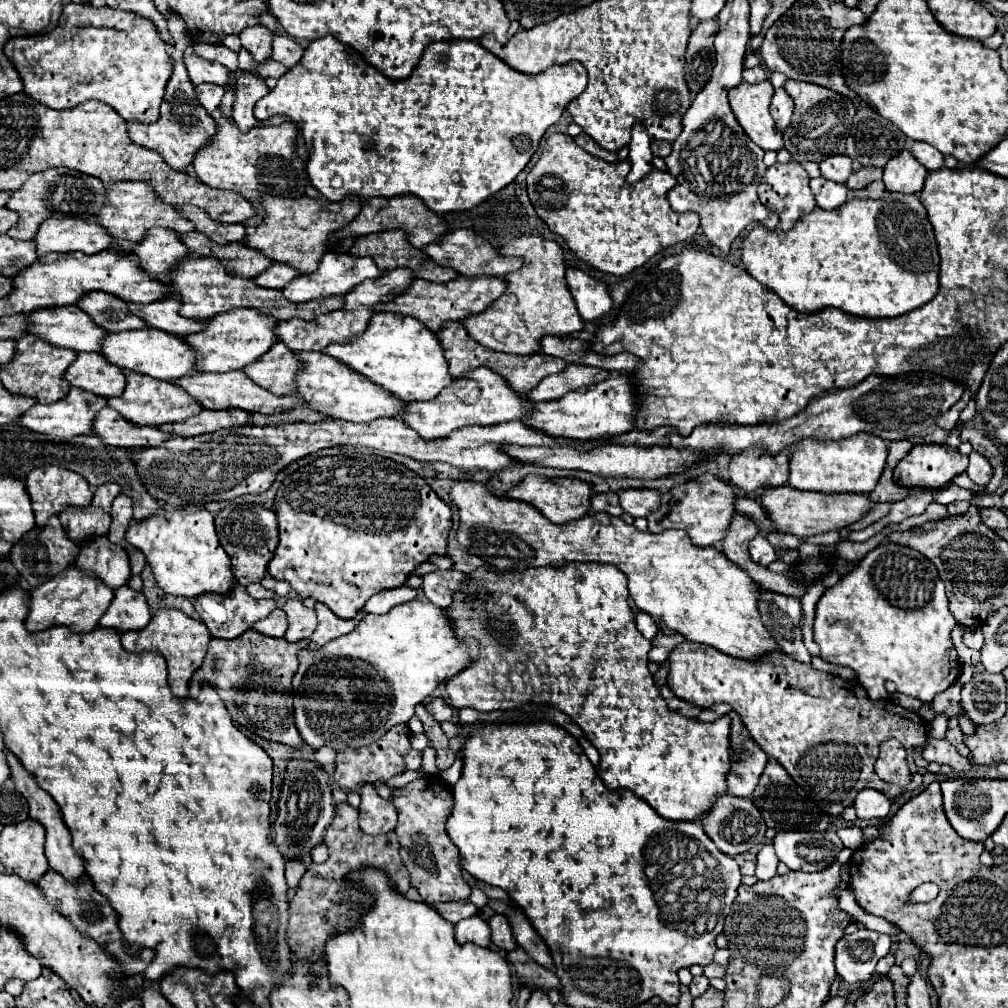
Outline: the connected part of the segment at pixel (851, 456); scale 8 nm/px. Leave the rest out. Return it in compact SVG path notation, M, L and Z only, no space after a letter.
M858 433L840 441L802 439L790 457L788 485L800 491L820 493L870 493L886 465L888 443L878 435Z

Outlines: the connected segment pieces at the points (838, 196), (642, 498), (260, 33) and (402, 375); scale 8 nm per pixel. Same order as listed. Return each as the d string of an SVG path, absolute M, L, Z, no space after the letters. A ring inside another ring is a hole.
M824 177L810 179L810 189L812 189L814 197L816 197L818 207L822 207L822 209L838 209L838 207L844 205L846 199L848 199L848 189L846 189L846 185L828 181L828 179L824 179Z
M622 489L618 497L622 509L632 517L648 517L660 503L660 493L656 489Z
M256 25L256 27L250 27L246 31L240 33L240 41L242 41L242 47L258 61L266 61L272 53L272 33L262 27L262 25Z
M374 313L370 327L366 327L358 339L350 339L350 343L330 343L330 347L326 347L326 355L348 365L368 377L374 385L408 403L434 399L452 383L440 341L430 329L408 315Z

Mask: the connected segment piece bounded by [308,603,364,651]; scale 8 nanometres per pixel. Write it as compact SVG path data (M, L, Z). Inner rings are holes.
M316 603L314 607L316 615L318 615L318 627L314 631L314 635L310 637L310 645L308 649L320 649L324 643L336 639L336 637L342 637L350 631L354 631L354 627L358 625L358 621L364 617L364 613L360 611L356 619L350 619L350 621L344 621L344 619L338 619L326 605L322 603Z

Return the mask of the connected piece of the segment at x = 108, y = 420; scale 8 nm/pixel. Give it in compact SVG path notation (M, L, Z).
M110 407L98 411L92 423L92 431L106 445L124 449L158 447L170 439L170 435L162 433L158 427L138 427L134 423L128 423L118 415L118 411L110 411Z

